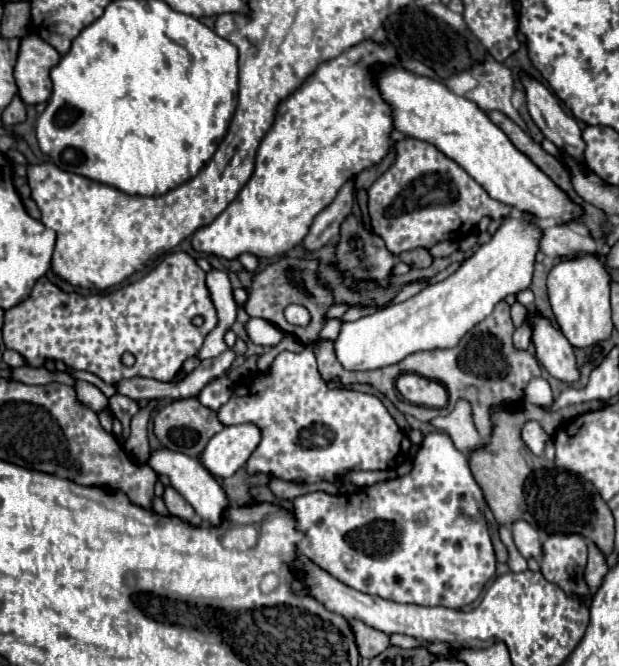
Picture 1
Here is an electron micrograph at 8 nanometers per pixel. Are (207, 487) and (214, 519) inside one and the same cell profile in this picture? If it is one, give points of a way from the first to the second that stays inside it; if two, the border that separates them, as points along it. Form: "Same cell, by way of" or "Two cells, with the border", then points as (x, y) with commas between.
Same cell, by way of (212, 502)

